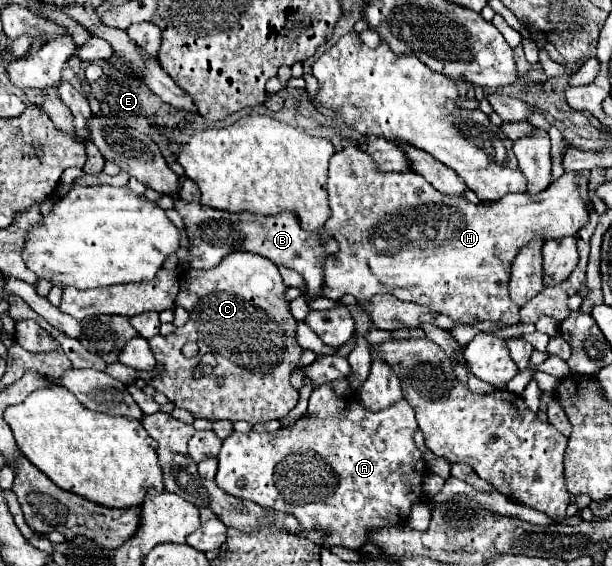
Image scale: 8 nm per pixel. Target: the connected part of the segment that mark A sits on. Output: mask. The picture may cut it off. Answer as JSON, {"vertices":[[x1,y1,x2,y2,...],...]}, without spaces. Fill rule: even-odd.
{"vertices":[[323,383,311,393,307,413,291,427,281,427,273,433,233,431,223,441,223,447,217,455,219,469,215,475,215,483,229,495,235,495,239,499,249,499,259,503,261,507,269,507,269,509,285,511,287,515,293,515,295,519,299,519,303,529,323,531,325,549,331,549,335,545,361,549,369,541,369,531,399,525,399,521,403,525,413,505,429,503,431,509,435,509,441,503,455,499,457,495,467,495,475,499,481,507,497,515,517,517,521,521,531,521,535,525,553,525,553,519,541,511,529,509,527,505,521,505,521,503,513,503,499,491,479,493,477,489,457,479,451,479,451,487,443,487,435,495,425,493,423,481,427,477,427,463,425,463,425,453,415,445,415,439,413,439,415,433,417,433,415,411,405,399,399,399,397,403,393,403,393,407,387,407,381,411,369,411,363,403,359,403,355,395,339,397,335,395,331,383]]}

